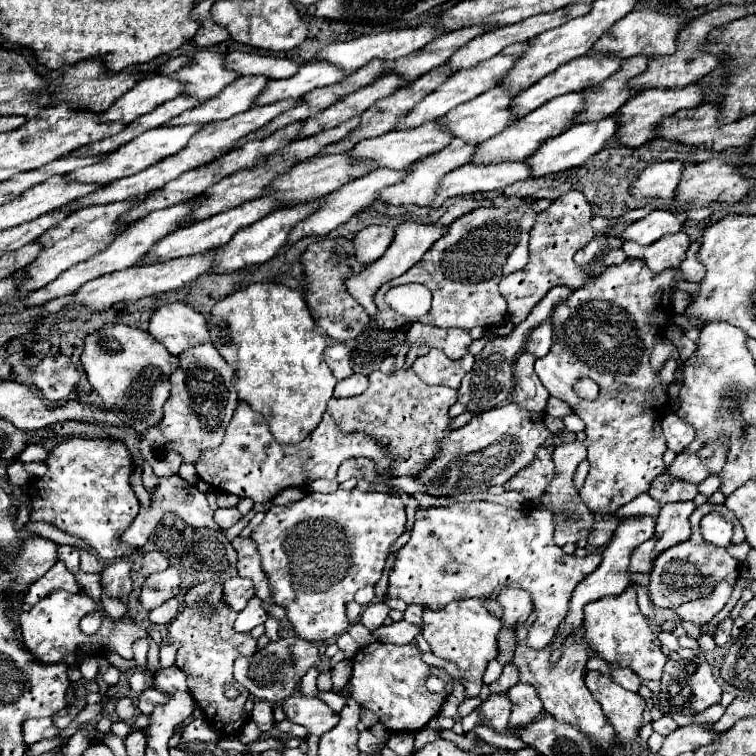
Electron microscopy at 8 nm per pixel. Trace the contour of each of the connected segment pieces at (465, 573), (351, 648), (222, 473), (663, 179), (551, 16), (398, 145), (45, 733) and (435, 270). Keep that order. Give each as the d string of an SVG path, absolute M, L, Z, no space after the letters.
M457 502L439 508L417 506L411 538L399 550L395 566L389 576L389 598L401 598L407 604L441 608L451 600L485 596L491 594L493 590L503 590L505 586L525 588L531 592L533 606L537 612L535 628L529 630L527 642L533 648L543 648L551 642L551 638L557 632L557 626L563 622L575 586L601 564L599 552L593 552L585 558L565 554L561 546L553 542L553 534L555 534L555 520L553 520L553 512L547 508L515 510L491 502Z
M343 632L343 634L337 636L337 646L339 646L339 648L341 648L349 658L359 650L359 644L357 644L357 642L347 634L347 632Z
M239 400L235 414L225 430L223 442L217 448L203 450L195 470L199 478L211 484L215 490L231 492L239 498L247 496L253 502L271 502L271 498L285 488L305 488L313 480L335 478L341 462L349 458L373 460L383 476L389 474L393 464L391 452L385 450L385 446L381 446L373 436L363 432L343 432L329 412L323 414L323 420L307 436L307 440L299 444L279 444L269 432L269 424L263 414L257 414L249 404Z
M667 160L647 166L631 186L633 196L657 196L657 198L675 198L681 174L689 162Z
M569 4L569 6L559 8L559 10L555 10L555 12L537 14L537 16L531 16L531 18L527 18L527 20L521 20L521 22L517 22L517 24L509 24L509 26L495 28L495 30L491 30L491 32L479 36L477 40L471 40L471 42L465 44L461 50L457 50L457 54L453 56L453 60L449 60L449 66L453 66L453 72L455 72L455 70L461 70L461 68L469 68L469 66L473 66L473 64L479 64L479 62L487 60L487 58L493 58L495 54L499 54L499 52L501 52L503 48L507 48L509 44L523 42L523 40L531 40L531 38L535 38L535 36L539 36L539 34L543 34L543 32L547 32L547 30L551 30L551 28L557 28L557 26L569 22L571 18L585 16L589 10L591 10L589 4Z
M429 120L429 122L423 122L421 126L415 126L415 128L391 130L389 134L361 140L349 154L353 154L355 158L377 158L377 162L381 162L381 166L401 170L405 166L411 166L417 158L425 158L425 156L431 156L431 154L443 150L445 146L449 146L449 142L453 138L455 136L449 130L445 130L437 120Z
M31 718L23 722L23 738L27 746L35 744L41 738L53 738L57 734L59 730L53 726L51 718Z
M527 204L519 206L489 206L489 208L475 208L473 212L457 218L451 224L451 230L439 238L417 266L409 268L401 278L395 278L383 284L377 290L375 304L379 308L377 324L381 328L401 328L415 320L405 318L393 312L383 296L389 288L397 284L417 282L427 286L433 292L433 308L419 318L421 324L431 324L439 328L463 328L471 330L475 326L497 326L507 318L507 302L501 296L497 284L503 276L521 270L527 262L527 242L529 230L535 224L537 212Z

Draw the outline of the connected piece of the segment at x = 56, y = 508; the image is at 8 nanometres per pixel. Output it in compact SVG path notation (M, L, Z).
M71 438L71 440L57 444L49 452L45 464L49 468L47 474L43 478L35 480L33 486L29 482L27 494L33 502L31 520L53 524L67 534L87 540L93 546L93 550L97 552L97 556L103 560L115 560L115 558L121 558L121 554L129 554L129 550L125 550L125 546L121 546L119 538L127 530L129 522L133 522L133 518L137 516L139 502L135 498L135 492L129 486L129 474L133 472L133 464L131 464L131 456L129 456L125 444L113 442L113 440Z

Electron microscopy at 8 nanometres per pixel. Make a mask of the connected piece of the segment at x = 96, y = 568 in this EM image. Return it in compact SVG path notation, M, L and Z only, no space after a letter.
M83 550L79 568L81 568L81 572L87 572L87 574L101 574L105 570L105 566L97 560L97 556L91 550Z

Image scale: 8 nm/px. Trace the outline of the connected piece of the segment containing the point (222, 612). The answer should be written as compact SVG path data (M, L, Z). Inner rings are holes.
M209 580L193 586L185 594L183 608L177 614L177 618L169 624L169 634L167 634L169 644L179 644L175 666L187 674L189 692L193 700L207 714L205 716L207 722L225 736L237 734L243 722L247 720L247 714L243 712L243 704L249 692L245 688L239 688L239 684L235 682L233 662L237 656L249 656L257 650L257 640L249 632L243 634L235 632L233 628L235 618L237 612L225 604L223 584L217 580ZM229 686L239 690L239 696L235 700L229 700L225 696L225 688Z

